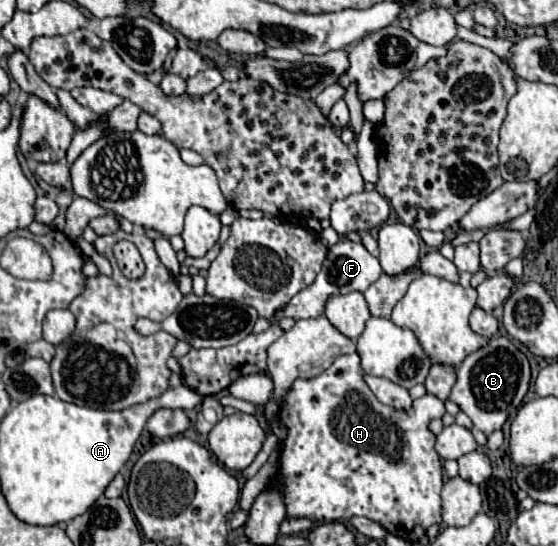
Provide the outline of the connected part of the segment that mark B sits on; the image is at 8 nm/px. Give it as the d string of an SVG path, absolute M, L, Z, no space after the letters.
M493 337L487 347L471 353L457 367L457 381L449 399L457 403L461 411L473 421L471 433L479 445L485 445L487 437L503 427L509 413L521 407L521 401L529 387L529 379L531 367L527 357L507 337Z

